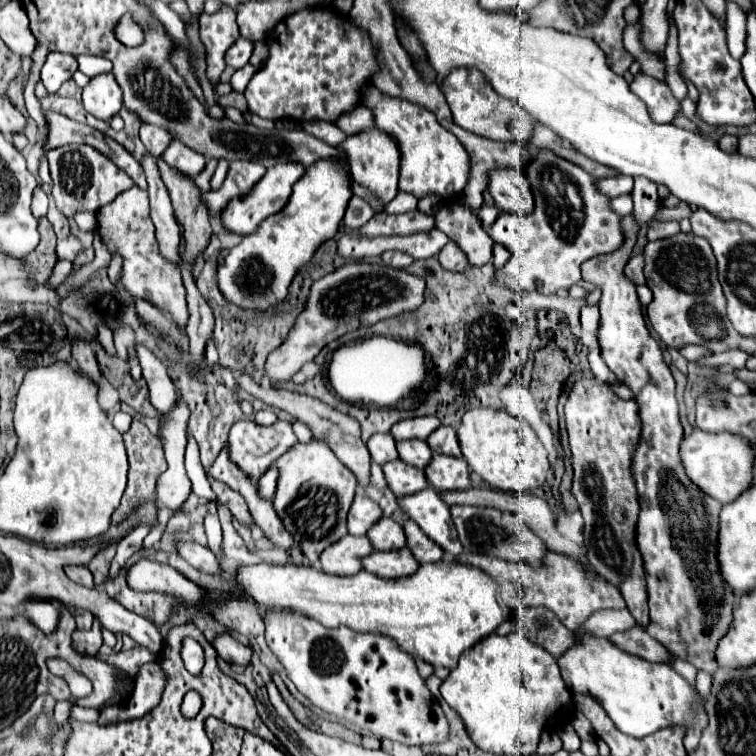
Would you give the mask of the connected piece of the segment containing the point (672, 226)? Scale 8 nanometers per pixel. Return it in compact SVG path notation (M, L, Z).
M650 221L650 229L648 229L648 241L658 241L658 239L666 239L672 237L674 233L680 231L680 225L676 221Z

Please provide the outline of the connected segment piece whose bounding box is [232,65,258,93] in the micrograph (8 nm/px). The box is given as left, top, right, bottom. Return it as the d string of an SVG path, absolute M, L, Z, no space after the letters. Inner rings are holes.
M246 65L246 67L242 67L242 69L238 69L234 75L232 75L232 87L234 87L234 91L244 91L246 89L246 85L248 85L248 81L254 77L254 73L258 71L258 67L254 67L254 65Z

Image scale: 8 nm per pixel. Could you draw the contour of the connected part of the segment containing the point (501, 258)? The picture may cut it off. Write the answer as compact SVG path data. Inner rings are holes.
M494 243L493 246L493 264L496 269L503 267L510 258L510 252L502 245Z

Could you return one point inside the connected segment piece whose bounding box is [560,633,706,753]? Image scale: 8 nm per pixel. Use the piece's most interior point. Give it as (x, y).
(641, 697)

